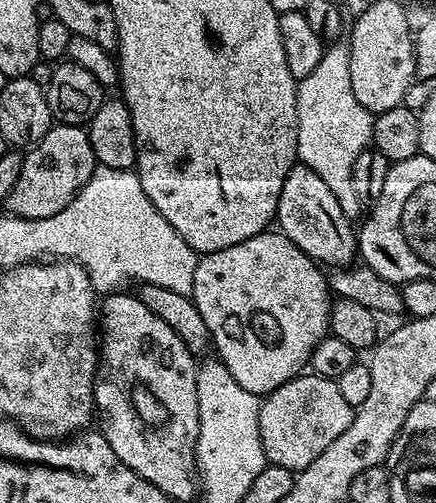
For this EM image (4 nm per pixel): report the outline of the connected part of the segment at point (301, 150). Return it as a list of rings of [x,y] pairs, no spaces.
[[[343,42],[334,43],[324,51],[321,62],[317,62],[317,70],[297,84],[297,160],[311,168],[313,174],[320,176],[325,186],[333,190],[333,198],[337,198],[348,218],[355,218],[361,211],[357,194],[353,194],[353,162],[357,162],[357,154],[367,151],[374,129],[373,113],[365,110],[365,106],[357,102],[357,94],[353,94],[350,47]]]

